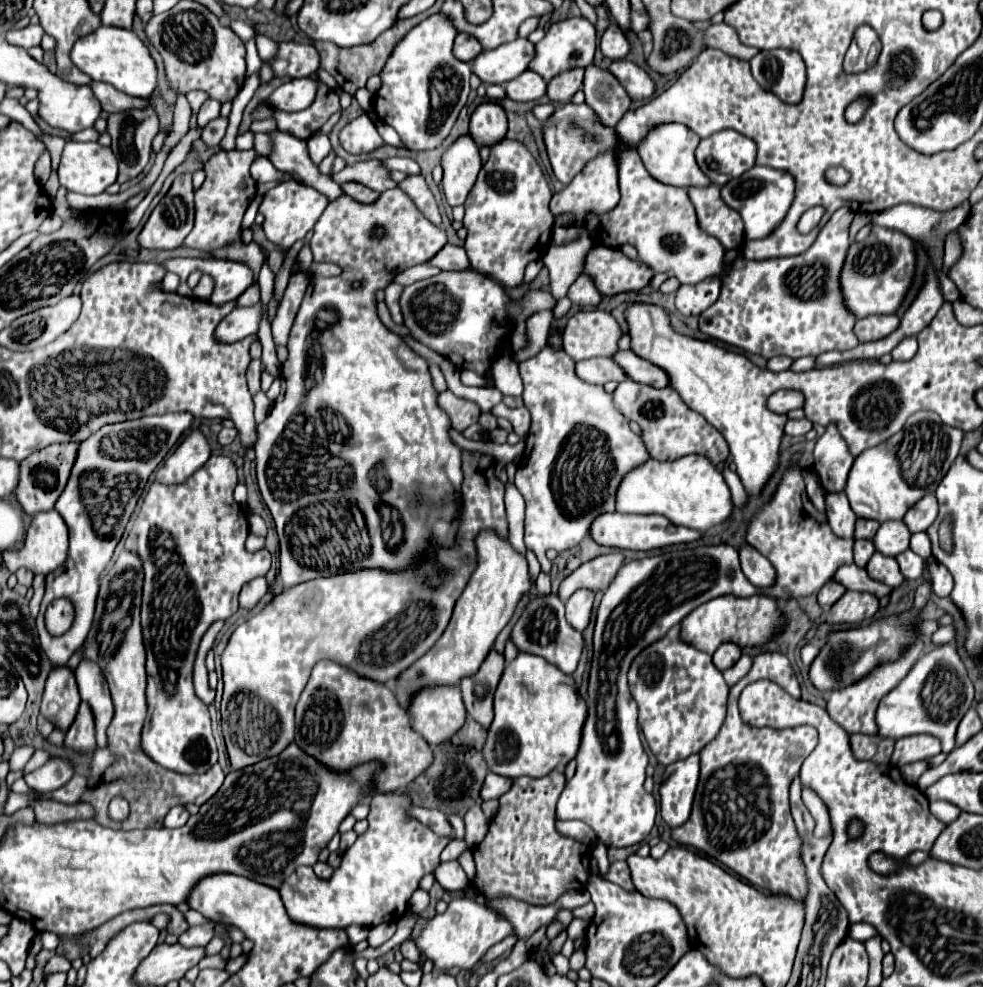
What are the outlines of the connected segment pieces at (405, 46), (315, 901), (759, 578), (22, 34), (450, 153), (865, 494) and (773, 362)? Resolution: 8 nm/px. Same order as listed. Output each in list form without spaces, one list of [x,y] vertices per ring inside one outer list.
[[[444,12],[432,14],[394,46],[380,72],[382,86],[374,94],[374,110],[382,122],[398,132],[406,148],[436,148],[450,134],[458,112],[468,100],[472,70],[470,64],[460,62],[452,54],[456,34],[456,26],[452,26],[452,20]]]
[[[404,792],[392,794],[376,794],[370,800],[370,814],[368,814],[368,830],[358,836],[358,840],[344,852],[340,866],[334,870],[332,878],[326,882],[318,878],[310,866],[300,866],[294,874],[290,874],[284,884],[280,886],[282,902],[288,910],[288,916],[294,922],[318,926],[318,928],[348,928],[348,926],[366,926],[374,928],[384,922],[398,922],[406,910],[412,892],[418,888],[418,882],[424,874],[430,874],[440,864],[440,852],[448,844],[446,838],[436,836],[430,828],[410,818],[412,802]]]
[[[748,544],[742,546],[738,552],[740,552],[742,572],[750,580],[750,584],[754,584],[756,588],[770,588],[770,586],[774,586],[776,570],[768,562],[768,558],[764,558],[756,548],[752,548]]]
[[[26,26],[26,28],[18,28],[18,30],[10,30],[6,34],[6,40],[10,44],[16,44],[16,46],[22,46],[22,48],[32,48],[32,46],[38,46],[40,44],[40,38],[44,36],[44,30],[42,26]]]
[[[470,134],[458,136],[442,154],[440,164],[444,170],[442,190],[446,194],[448,204],[464,204],[482,166],[478,144],[474,142],[474,138],[470,138]]]
[[[916,412],[916,414],[912,414],[898,434],[894,434],[886,442],[878,444],[876,448],[864,450],[864,454],[860,454],[854,460],[854,466],[850,470],[848,484],[846,484],[846,490],[844,490],[848,500],[850,500],[852,510],[856,512],[858,518],[872,518],[872,520],[878,520],[878,522],[904,518],[904,514],[922,496],[936,490],[936,486],[944,478],[944,464],[946,464],[946,470],[952,466],[954,458],[958,456],[960,444],[962,444],[962,430],[946,426],[944,422],[940,422],[938,414],[934,414],[934,412]]]
[[[774,356],[768,360],[768,368],[774,370],[774,372],[780,372],[780,370],[788,370],[792,366],[792,358],[788,356]]]

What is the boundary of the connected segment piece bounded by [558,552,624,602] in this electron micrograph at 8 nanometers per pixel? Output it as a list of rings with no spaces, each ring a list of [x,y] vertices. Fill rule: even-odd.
[[[610,552],[604,556],[598,556],[584,566],[576,568],[570,576],[566,576],[560,584],[558,598],[566,602],[578,588],[588,588],[592,592],[602,592],[610,586],[612,578],[618,574],[620,566],[624,562],[622,552]]]

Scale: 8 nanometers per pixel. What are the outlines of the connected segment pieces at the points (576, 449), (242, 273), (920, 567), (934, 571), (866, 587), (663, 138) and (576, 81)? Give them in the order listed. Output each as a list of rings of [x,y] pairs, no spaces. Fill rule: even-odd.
[[[546,346],[538,356],[520,364],[520,376],[524,380],[524,406],[532,416],[524,458],[516,472],[516,488],[526,502],[524,544],[536,554],[542,572],[550,574],[552,564],[544,560],[546,550],[554,548],[562,552],[576,546],[588,534],[588,526],[592,526],[592,518],[596,518],[596,514],[616,510],[616,490],[624,480],[624,474],[642,466],[652,456],[648,454],[642,438],[630,430],[628,420],[616,410],[612,396],[606,394],[602,386],[588,384],[574,374],[574,360],[564,350],[556,352]]]
[[[170,258],[164,260],[162,266],[166,272],[174,272],[180,277],[179,289],[184,289],[184,293],[178,293],[180,296],[193,296],[192,289],[186,283],[192,270],[200,270],[202,274],[212,276],[214,291],[209,300],[213,304],[224,304],[238,298],[254,282],[254,272],[248,270],[248,266],[242,262],[228,262],[218,258]]]
[[[906,550],[904,554],[898,554],[896,556],[898,564],[900,564],[900,570],[902,574],[908,578],[908,580],[918,580],[924,570],[926,570],[926,560],[922,560],[918,554],[914,554],[912,550]]]
[[[932,560],[928,564],[928,572],[930,572],[930,582],[932,582],[932,590],[936,592],[936,596],[950,596],[952,588],[954,588],[954,578],[948,572],[948,568],[944,568],[940,562]]]
[[[850,564],[850,566],[840,566],[840,570],[836,570],[836,574],[832,576],[832,580],[840,582],[846,590],[858,590],[858,592],[870,592],[878,598],[882,598],[884,594],[890,594],[892,590],[882,584],[882,582],[876,582],[872,580],[864,568],[858,568],[856,564]]]
[[[670,122],[670,124],[660,124],[654,126],[644,140],[638,146],[638,154],[646,166],[646,170],[650,172],[650,176],[654,176],[656,180],[664,182],[664,184],[672,184],[672,186],[708,186],[708,178],[704,176],[704,172],[696,166],[696,146],[700,142],[700,136],[690,130],[684,124],[678,122]]]
[[[566,70],[548,82],[548,98],[552,102],[570,102],[570,98],[580,90],[584,78],[584,70]]]

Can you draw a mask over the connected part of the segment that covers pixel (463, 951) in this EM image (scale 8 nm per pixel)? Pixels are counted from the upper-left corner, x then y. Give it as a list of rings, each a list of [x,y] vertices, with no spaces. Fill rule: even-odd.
[[[468,898],[452,900],[448,904],[448,910],[444,914],[436,914],[434,918],[422,918],[418,914],[410,916],[414,918],[414,928],[410,934],[412,942],[438,970],[448,970],[448,968],[470,970],[474,964],[482,960],[488,948],[492,948],[502,938],[514,932],[514,926],[508,920],[496,918],[496,914],[488,906],[480,906]]]

